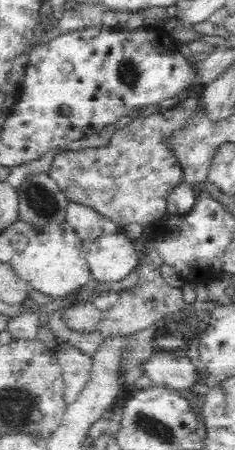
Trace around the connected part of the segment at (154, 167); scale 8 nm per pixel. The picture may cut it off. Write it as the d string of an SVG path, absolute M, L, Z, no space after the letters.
M173 106L163 113L157 112L147 117L133 118L129 125L120 130L115 130L110 143L106 146L76 151L71 150L57 155L52 161L48 174L57 181L66 197L78 199L96 207L101 213L116 221L120 229L128 222L154 221L167 212L167 191L181 179L181 170L179 170L179 165L173 160L171 152L167 152L165 146L159 146L157 141L159 141L161 135L169 133L171 129L175 129L183 121L183 117L189 111L193 111L193 109L195 107L182 109Z

